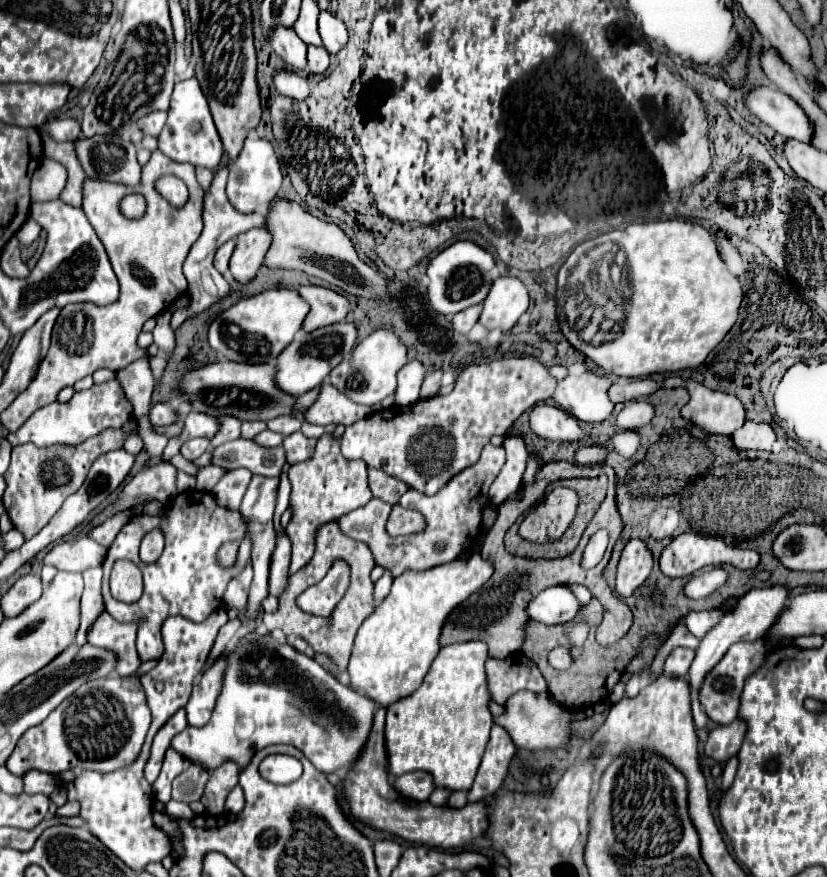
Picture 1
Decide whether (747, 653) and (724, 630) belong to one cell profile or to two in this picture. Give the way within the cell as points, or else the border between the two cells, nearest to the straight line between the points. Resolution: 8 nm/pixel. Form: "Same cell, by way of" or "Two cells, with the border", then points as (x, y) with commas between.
Two cells, with the border (696, 694), (701, 688), (705, 677), (722, 660), (731, 645), (750, 643), (754, 640), (767, 638)

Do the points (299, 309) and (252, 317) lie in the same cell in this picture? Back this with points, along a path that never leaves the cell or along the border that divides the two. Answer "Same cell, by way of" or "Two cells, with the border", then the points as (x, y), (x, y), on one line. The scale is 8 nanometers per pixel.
Same cell, by way of (275, 316)

